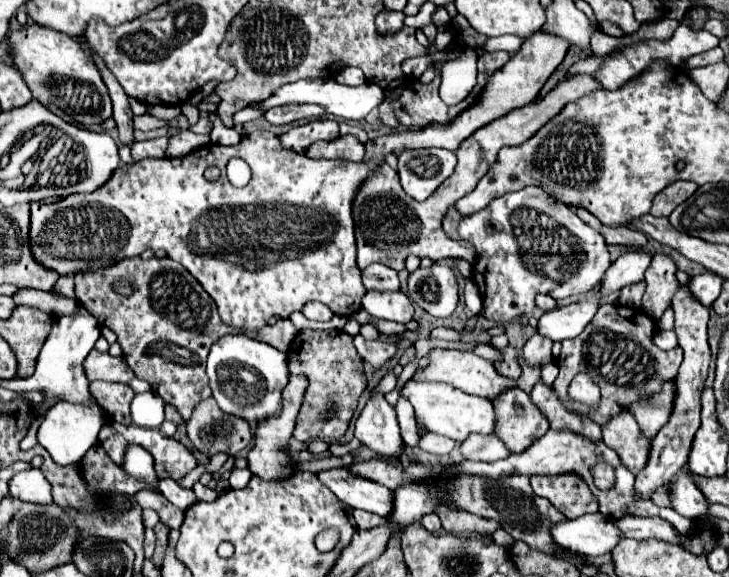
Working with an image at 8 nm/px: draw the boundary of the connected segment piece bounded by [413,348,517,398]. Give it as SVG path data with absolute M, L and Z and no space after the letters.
M433 348L427 354L429 364L413 374L413 380L433 380L433 382L445 382L451 384L467 394L477 394L483 398L495 398L501 390L517 386L515 380L509 380L501 376L495 366L489 360L483 360L467 350L449 350L449 348Z

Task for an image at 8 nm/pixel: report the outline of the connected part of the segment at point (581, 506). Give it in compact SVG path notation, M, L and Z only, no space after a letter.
M567 472L563 476L531 476L531 488L537 496L547 498L569 520L599 512L599 500L579 474Z

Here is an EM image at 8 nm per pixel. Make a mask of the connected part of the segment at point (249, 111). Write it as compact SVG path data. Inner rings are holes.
M243 108L243 110L239 110L235 116L233 116L233 126L237 126L237 124L243 124L243 122L249 122L249 120L255 120L257 116L261 116L263 112L259 112L259 110L253 110L253 108Z

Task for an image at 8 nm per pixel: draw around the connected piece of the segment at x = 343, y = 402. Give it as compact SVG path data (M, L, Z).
M303 330L291 342L287 356L291 374L305 374L309 378L309 388L305 392L297 416L297 430L293 430L293 436L301 442L309 442L313 438L339 440L347 432L349 420L357 406L357 398L367 384L363 364L351 336L339 330Z

